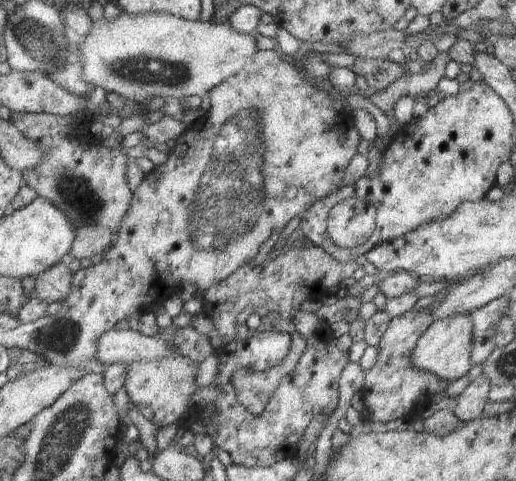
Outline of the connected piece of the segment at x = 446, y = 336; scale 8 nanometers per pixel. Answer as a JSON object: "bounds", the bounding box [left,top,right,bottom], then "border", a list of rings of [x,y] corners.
{"bounds":[413,313,473,383],"border":[[[455,313],[447,318],[434,320],[417,340],[413,350],[414,366],[449,383],[465,377],[471,366],[473,346],[473,321],[470,316],[469,313]]]}

